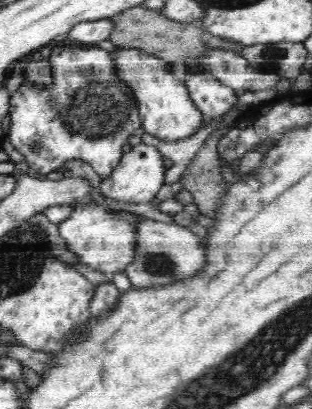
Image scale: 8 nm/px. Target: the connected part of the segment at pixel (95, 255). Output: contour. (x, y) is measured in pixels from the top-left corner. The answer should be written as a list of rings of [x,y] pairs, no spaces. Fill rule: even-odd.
[[[96,204],[90,207],[76,205],[67,220],[58,224],[60,237],[66,240],[68,250],[74,252],[80,263],[102,273],[113,276],[125,272],[134,260],[137,234],[134,231],[134,215],[111,212]]]

